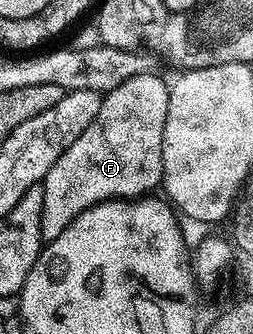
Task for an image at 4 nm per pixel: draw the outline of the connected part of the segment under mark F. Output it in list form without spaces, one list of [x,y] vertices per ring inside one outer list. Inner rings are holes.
[[[152,71],[127,79],[127,83],[119,83],[115,91],[102,96],[94,122],[47,171],[43,182],[42,242],[59,239],[84,209],[104,201],[143,197],[161,185],[168,102],[167,81]]]

